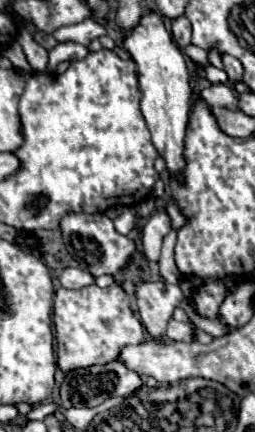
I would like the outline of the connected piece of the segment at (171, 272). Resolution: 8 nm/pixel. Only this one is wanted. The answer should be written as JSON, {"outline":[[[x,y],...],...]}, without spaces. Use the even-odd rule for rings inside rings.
{"outline":[[[171,229],[163,241],[163,251],[161,251],[161,259],[159,259],[159,269],[161,269],[161,275],[167,283],[181,283],[181,279],[183,279],[177,265],[175,265],[175,259],[173,259],[175,243],[177,243],[177,233]]]}

